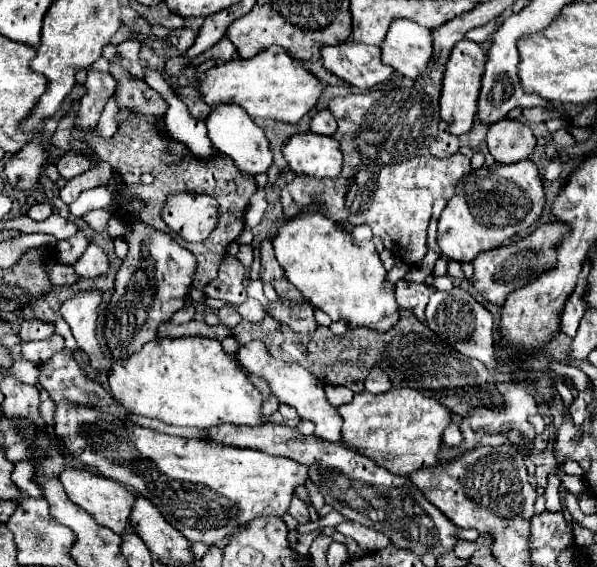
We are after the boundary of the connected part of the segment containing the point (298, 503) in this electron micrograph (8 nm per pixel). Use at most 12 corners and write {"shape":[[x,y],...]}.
{"shape":[[300,497],[292,499],[288,513],[298,523],[310,523],[308,507]]}

